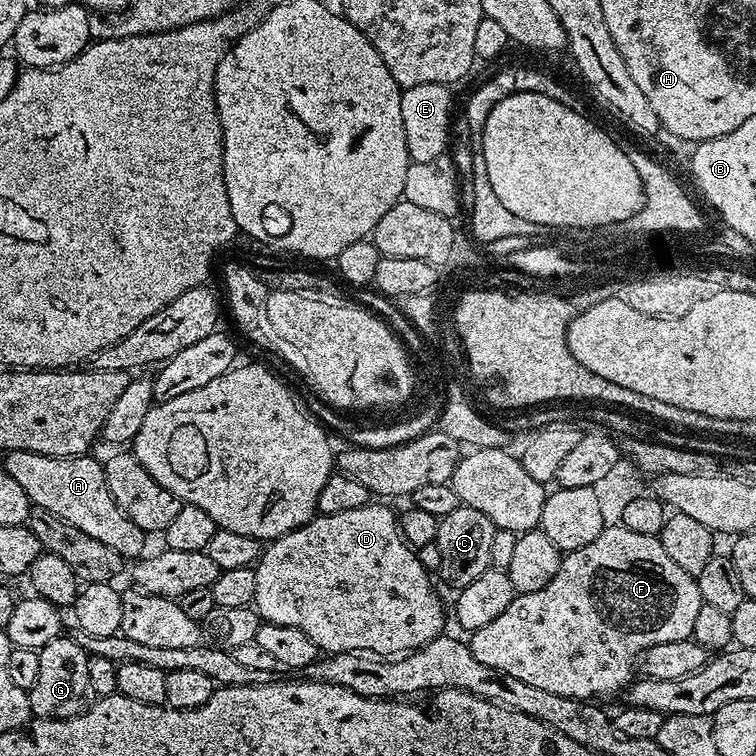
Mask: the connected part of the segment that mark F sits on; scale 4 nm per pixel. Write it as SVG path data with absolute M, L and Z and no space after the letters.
M605 526L590 546L567 553L560 561L558 574L550 578L547 586L517 594L494 622L471 633L466 643L474 658L490 666L490 670L510 674L510 678L519 678L529 686L596 702L601 699L599 696L612 696L627 689L634 679L632 668L634 672L634 665L650 646L689 639L702 603L696 577L686 574L682 566L671 560L659 536L634 534L634 530L615 527Z

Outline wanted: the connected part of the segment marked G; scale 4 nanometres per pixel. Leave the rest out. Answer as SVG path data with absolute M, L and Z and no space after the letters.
M61 634L54 642L46 642L37 652L38 678L27 691L30 710L38 720L69 720L87 712L94 703L90 686L88 652L72 640L71 635Z

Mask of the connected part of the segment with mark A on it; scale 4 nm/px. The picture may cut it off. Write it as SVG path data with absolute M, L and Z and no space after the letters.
M14 450L4 452L2 458L2 471L10 474L10 478L14 478L14 482L18 482L22 490L26 490L29 501L35 507L50 510L50 514L58 514L62 522L78 526L78 530L90 534L90 538L98 538L98 542L110 546L110 550L120 556L136 558L145 551L145 532L134 526L134 522L130 522L126 514L122 514L118 502L114 502L110 494L110 486L106 484L104 465L99 459L96 461L92 454L69 458Z

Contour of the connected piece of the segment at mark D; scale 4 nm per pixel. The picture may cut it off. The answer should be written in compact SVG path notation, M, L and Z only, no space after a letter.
M370 502L358 510L344 510L342 514L330 514L329 516L317 514L307 524L271 541L261 551L260 558L254 565L256 577L254 578L252 604L261 621L274 626L292 626L297 630L302 630L312 639L314 646L318 646L321 653L324 654L333 652L367 652L373 656L399 658L407 653L418 651L422 646L426 646L426 642L441 636L445 631L444 604L440 601L440 596L436 593L436 588L432 585L432 580L428 577L428 572L424 569L423 562L416 557L419 556L417 549L404 541L397 513L395 511L392 513L384 504L387 503Z

